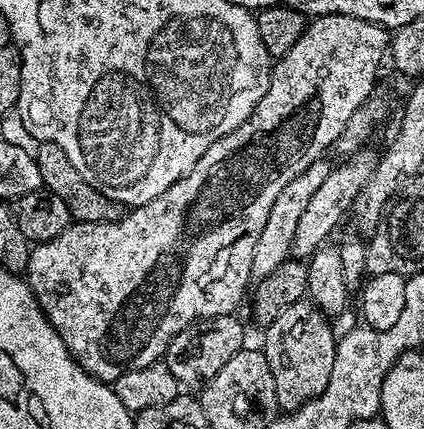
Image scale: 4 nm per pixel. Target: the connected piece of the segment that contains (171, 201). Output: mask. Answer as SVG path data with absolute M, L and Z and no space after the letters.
M352 16L314 17L304 27L297 42L293 42L293 46L289 46L289 50L274 61L271 70L271 85L269 90L265 90L265 98L257 102L253 114L249 114L249 118L245 118L245 122L241 122L237 130L213 142L213 146L209 146L209 150L201 154L197 166L193 166L193 170L189 170L185 178L173 182L173 186L169 186L165 194L153 198L153 202L145 202L132 207L117 222L93 222L92 224L73 222L64 232L57 234L57 238L32 247L29 266L25 273L27 285L33 290L53 330L61 334L61 342L65 342L65 346L71 351L75 361L87 371L89 376L94 380L114 382L131 368L158 364L164 359L165 345L173 342L173 338L181 334L181 330L185 330L198 321L208 320L214 316L230 316L236 311L235 307L242 302L243 295L245 295L244 300L248 295L249 285L252 283L253 246L257 246L257 237L261 235L261 230L265 226L265 218L269 218L269 210L273 210L273 201L277 199L277 194L281 194L281 190L285 190L285 186L289 186L289 182L293 182L293 178L297 178L297 174L304 172L314 160L320 159L327 147L330 149L336 143L338 136L348 125L349 118L353 117L357 109L376 91L375 75L379 72L379 63L385 60L388 52L389 32L379 24L365 22L361 18Z

